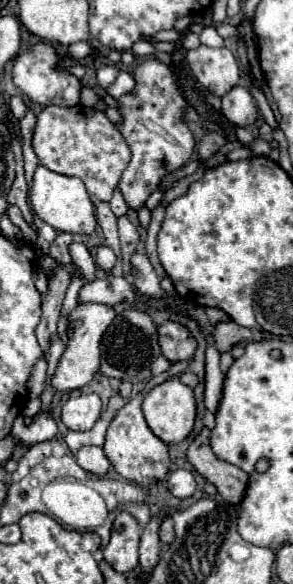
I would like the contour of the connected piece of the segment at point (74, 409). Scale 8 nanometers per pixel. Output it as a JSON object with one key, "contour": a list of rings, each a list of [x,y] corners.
{"contour":[[[97,393],[69,397],[61,405],[61,423],[73,431],[87,431],[101,415],[101,399]]]}

